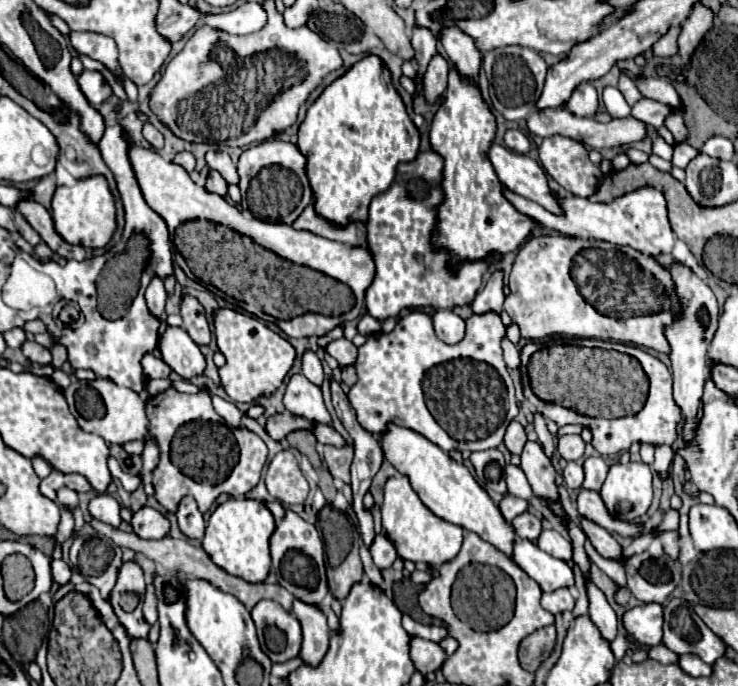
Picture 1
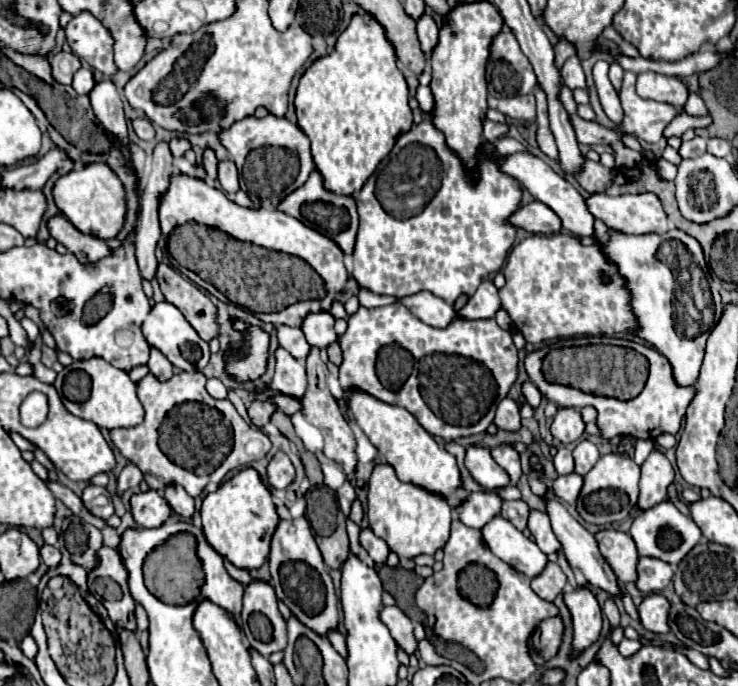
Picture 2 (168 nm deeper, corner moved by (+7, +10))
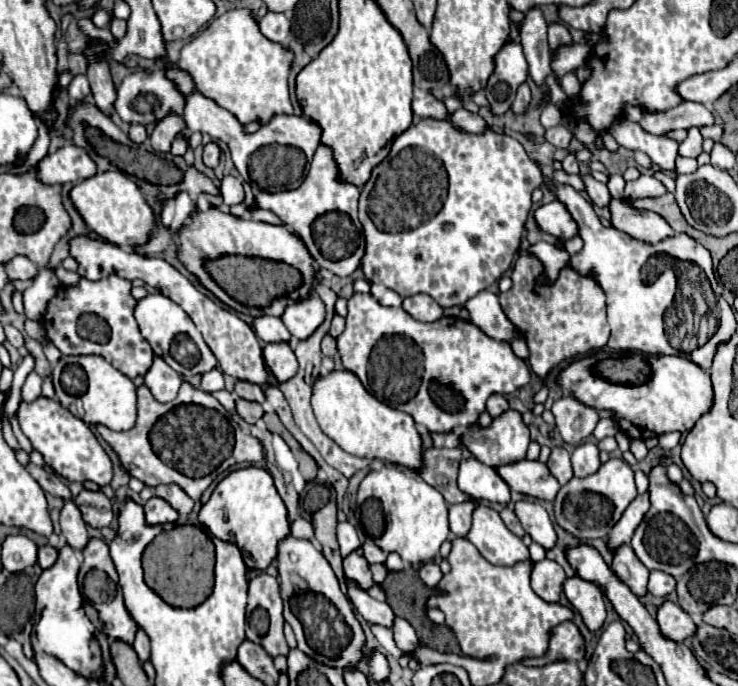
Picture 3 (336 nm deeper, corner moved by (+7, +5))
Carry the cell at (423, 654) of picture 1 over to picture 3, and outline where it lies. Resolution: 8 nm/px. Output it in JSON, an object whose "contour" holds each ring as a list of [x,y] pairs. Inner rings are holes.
{"contour":[[[346,579],[346,589],[348,589],[348,597],[350,597],[354,609],[368,623],[378,623],[378,625],[384,625],[384,627],[392,627],[394,611],[390,609],[388,603],[380,603],[380,601],[372,599],[364,589],[360,589],[360,585],[356,585],[356,581]]]}

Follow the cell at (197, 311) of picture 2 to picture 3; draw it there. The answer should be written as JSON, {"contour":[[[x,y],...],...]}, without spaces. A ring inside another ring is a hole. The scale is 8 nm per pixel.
{"contour":[[[76,237],[76,239],[72,239],[70,253],[80,263],[78,275],[84,277],[84,279],[98,281],[98,279],[104,279],[108,275],[120,275],[120,277],[124,277],[128,281],[142,279],[148,287],[152,287],[154,291],[166,295],[174,303],[178,303],[188,313],[188,317],[194,321],[196,329],[202,333],[204,341],[208,343],[208,347],[216,355],[218,365],[220,365],[220,369],[226,375],[232,375],[232,377],[242,379],[242,381],[256,383],[262,389],[270,387],[268,373],[266,373],[266,367],[264,367],[264,357],[262,357],[262,345],[260,345],[256,333],[252,331],[252,327],[248,323],[244,323],[238,315],[230,313],[228,309],[222,309],[218,303],[214,303],[202,291],[198,291],[170,263],[166,263],[164,259],[144,257],[144,255],[138,255],[138,253],[132,253],[132,251],[122,251],[120,247],[116,247],[112,243],[96,241],[96,239],[90,239],[90,237]]]}

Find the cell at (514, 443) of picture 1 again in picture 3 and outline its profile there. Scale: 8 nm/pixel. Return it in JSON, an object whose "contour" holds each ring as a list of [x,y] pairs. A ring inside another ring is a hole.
{"contour":[[[494,393],[492,397],[488,397],[488,401],[486,401],[486,411],[492,415],[492,417],[498,417],[502,411],[506,411],[508,409],[508,401],[502,397],[502,395],[498,395],[498,393]]]}

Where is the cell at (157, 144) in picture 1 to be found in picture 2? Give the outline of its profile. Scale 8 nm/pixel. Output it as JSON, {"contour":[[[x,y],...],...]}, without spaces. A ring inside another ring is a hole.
{"contour":[[[136,118],[132,122],[132,128],[138,134],[138,138],[142,138],[142,140],[154,140],[154,136],[156,136],[154,134],[154,126],[146,118]]]}

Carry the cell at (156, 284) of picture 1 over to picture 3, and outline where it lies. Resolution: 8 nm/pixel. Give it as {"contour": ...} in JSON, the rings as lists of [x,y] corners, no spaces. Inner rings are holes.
{"contour":[[[168,113],[168,117],[156,121],[156,127],[150,135],[150,145],[156,153],[170,153],[170,145],[174,137],[182,131],[184,119],[176,117],[176,113]]]}

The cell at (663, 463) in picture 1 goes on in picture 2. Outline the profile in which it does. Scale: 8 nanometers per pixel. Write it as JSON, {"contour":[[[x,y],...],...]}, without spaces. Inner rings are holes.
{"contour":[[[656,446],[652,450],[652,454],[646,458],[646,462],[642,464],[638,506],[642,510],[646,510],[646,508],[660,504],[662,500],[666,500],[666,496],[668,496],[666,490],[672,484],[672,480],[674,480],[672,464],[668,462],[668,458]]]}

